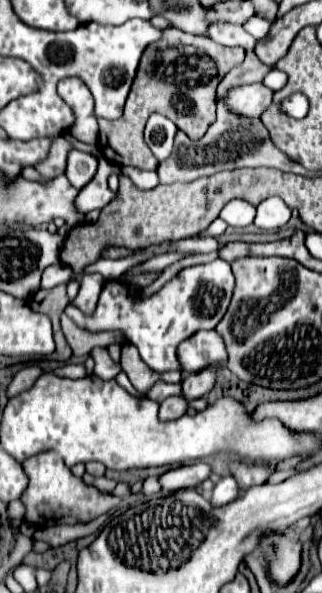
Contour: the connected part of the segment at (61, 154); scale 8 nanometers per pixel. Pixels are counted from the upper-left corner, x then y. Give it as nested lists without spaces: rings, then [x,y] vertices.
[[[57,136],[55,142],[51,142],[51,150],[49,150],[47,158],[43,162],[39,162],[39,166],[35,166],[35,170],[45,178],[55,178],[55,176],[63,174],[69,150],[71,150],[71,144],[63,136]]]

